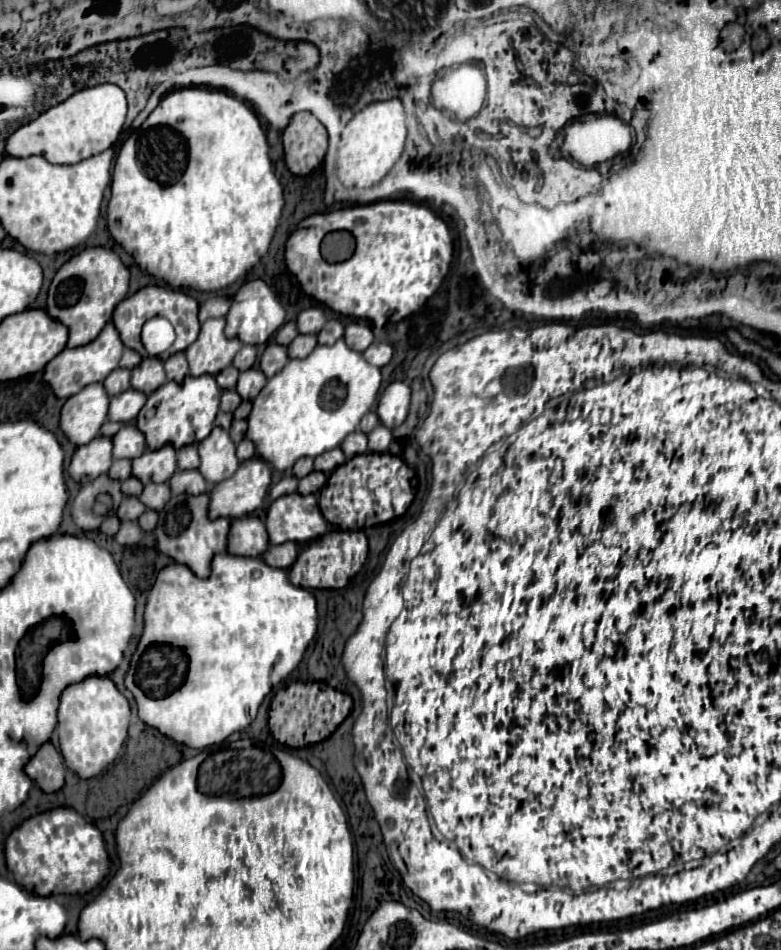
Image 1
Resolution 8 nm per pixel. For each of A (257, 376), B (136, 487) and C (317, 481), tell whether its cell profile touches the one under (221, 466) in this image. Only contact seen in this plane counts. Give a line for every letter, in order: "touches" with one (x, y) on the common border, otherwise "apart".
A: apart
B: apart
C: apart

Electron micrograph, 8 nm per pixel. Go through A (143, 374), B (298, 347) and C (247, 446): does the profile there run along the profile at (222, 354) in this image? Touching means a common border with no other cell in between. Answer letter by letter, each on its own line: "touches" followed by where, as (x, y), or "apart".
A: apart
B: apart
C: apart

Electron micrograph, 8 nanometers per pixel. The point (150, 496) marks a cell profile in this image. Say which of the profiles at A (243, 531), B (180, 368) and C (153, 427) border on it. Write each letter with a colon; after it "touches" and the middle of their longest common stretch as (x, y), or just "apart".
A: apart
B: apart
C: apart

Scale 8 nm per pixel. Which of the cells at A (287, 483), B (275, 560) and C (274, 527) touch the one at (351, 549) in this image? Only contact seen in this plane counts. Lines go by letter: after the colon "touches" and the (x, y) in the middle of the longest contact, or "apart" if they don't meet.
A: apart
B: touches (294, 561)
C: touches (319, 537)

